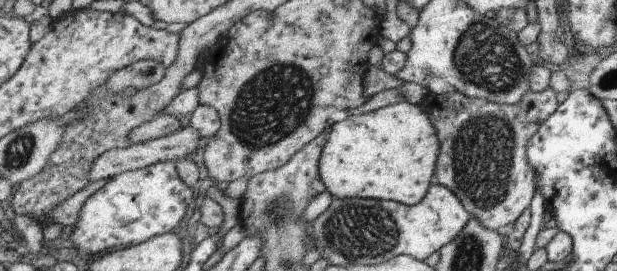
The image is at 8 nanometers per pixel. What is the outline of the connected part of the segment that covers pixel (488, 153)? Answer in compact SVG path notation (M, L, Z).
M549 87L545 91L527 89L523 97L511 105L468 97L461 93L434 95L427 92L425 101L419 105L425 108L429 119L433 119L437 135L441 135L441 159L437 161L437 179L433 181L454 192L467 209L468 215L479 219L485 228L496 230L513 223L529 207L533 197L534 171L525 159L525 145L535 135L538 126L557 109L558 102L556 93Z

